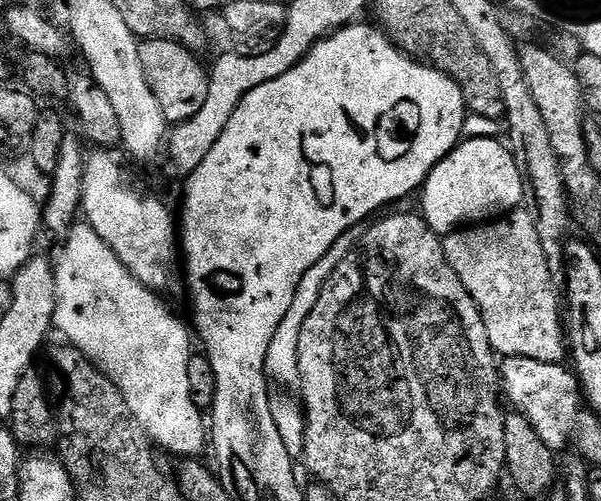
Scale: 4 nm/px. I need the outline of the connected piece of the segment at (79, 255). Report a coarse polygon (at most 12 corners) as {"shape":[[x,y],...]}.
{"shape":[[80,221],[53,328],[157,448],[206,451],[194,348],[161,296]]}

